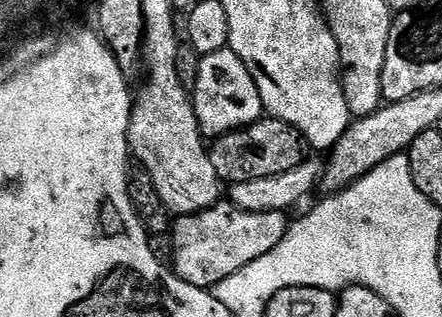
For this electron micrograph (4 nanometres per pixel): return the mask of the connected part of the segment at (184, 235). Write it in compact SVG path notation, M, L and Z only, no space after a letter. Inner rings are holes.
M220 199L205 211L176 216L169 233L175 249L175 276L198 289L214 290L221 279L229 279L229 275L241 271L241 267L249 267L253 259L269 255L269 251L285 239L289 224L287 217L284 211L241 211L241 207L227 199Z

